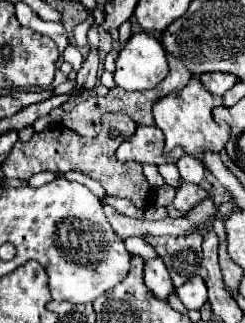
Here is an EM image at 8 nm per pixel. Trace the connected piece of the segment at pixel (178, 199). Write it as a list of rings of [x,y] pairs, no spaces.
[[[181,183],[181,187],[177,189],[177,195],[173,199],[175,209],[179,211],[191,211],[197,203],[201,203],[203,199],[207,199],[209,193],[205,189],[201,189],[199,185],[191,185],[191,183]]]

